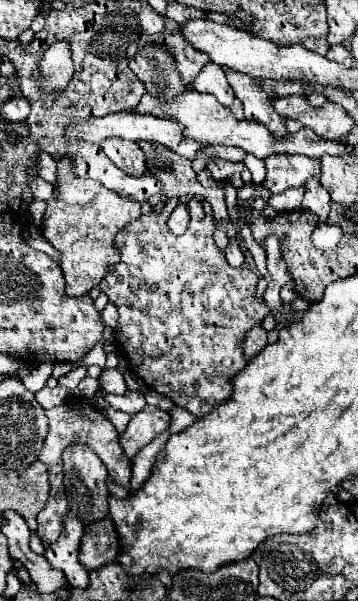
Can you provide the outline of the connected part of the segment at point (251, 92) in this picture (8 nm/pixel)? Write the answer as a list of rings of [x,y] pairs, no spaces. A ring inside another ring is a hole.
[[[224,67],[224,73],[228,77],[230,87],[234,89],[236,99],[240,99],[244,105],[244,115],[260,121],[274,135],[284,135],[288,117],[278,115],[274,111],[272,101],[276,99],[276,95],[272,95],[272,91],[266,91],[260,79],[252,79],[250,75],[240,75],[238,71],[228,71],[228,67]]]

